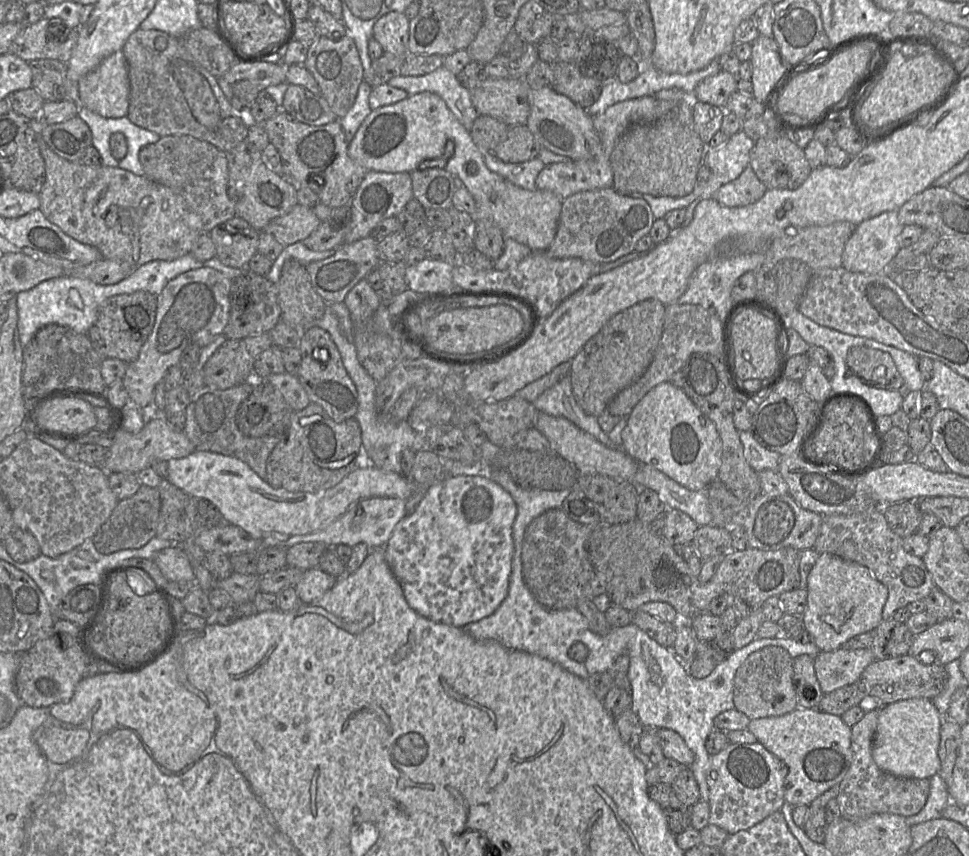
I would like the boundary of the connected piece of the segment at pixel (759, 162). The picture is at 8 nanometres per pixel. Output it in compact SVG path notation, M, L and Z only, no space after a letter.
M785 134L755 141L749 165L767 189L795 190L813 170L804 149Z

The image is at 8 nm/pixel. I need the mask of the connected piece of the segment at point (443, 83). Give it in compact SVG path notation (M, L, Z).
M444 65L425 75L399 75L391 78L388 83L405 90L409 95L425 91L439 95L468 131L479 115L472 103L470 90L464 87L457 79L457 75Z

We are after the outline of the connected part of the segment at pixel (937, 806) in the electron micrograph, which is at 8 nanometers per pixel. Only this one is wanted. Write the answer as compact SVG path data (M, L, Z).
M939 773L930 778L930 792L925 806L915 815L906 817L907 824L913 825L942 817L942 811L950 804L947 785Z

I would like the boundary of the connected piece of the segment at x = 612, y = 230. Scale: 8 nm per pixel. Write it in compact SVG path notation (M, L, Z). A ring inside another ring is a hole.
M613 187L578 192L563 200L556 236L545 253L598 264L612 262L635 251L638 240L649 234L654 221L645 200L622 195Z

